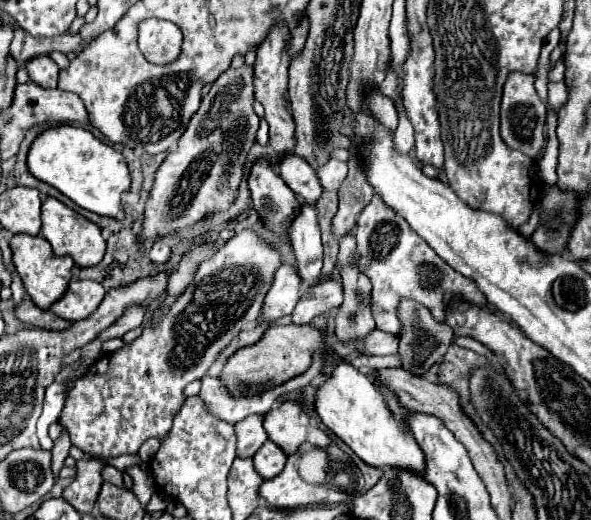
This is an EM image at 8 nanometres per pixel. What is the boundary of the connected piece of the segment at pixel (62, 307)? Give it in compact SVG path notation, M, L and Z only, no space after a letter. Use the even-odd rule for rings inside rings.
M72 281L64 297L50 311L68 321L82 321L98 309L104 295L106 289L98 281Z

